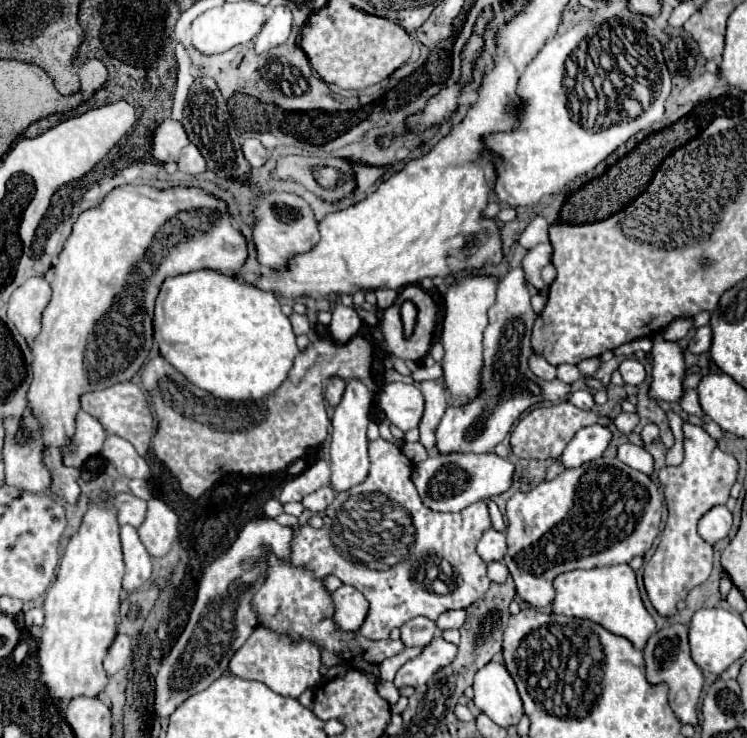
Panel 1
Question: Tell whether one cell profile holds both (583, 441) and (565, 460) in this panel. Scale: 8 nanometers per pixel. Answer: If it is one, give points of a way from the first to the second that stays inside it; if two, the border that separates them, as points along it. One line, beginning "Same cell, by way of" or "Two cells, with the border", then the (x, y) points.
Same cell, by way of (573, 451)

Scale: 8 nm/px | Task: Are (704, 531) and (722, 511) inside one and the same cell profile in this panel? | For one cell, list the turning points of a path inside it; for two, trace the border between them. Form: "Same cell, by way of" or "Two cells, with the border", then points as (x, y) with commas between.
Same cell, by way of (710, 519)

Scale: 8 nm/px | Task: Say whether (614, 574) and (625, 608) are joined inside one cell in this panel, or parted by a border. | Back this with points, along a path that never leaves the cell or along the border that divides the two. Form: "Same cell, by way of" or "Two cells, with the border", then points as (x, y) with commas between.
Same cell, by way of (621, 591)

